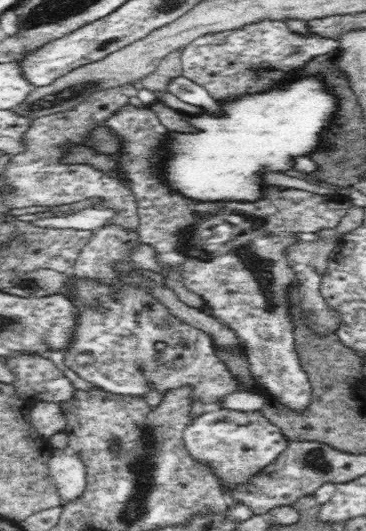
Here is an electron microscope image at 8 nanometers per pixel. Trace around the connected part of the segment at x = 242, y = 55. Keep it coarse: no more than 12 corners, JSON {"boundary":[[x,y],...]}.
{"boundary":[[263,19],[183,47],[215,101],[259,93],[339,51]]}

